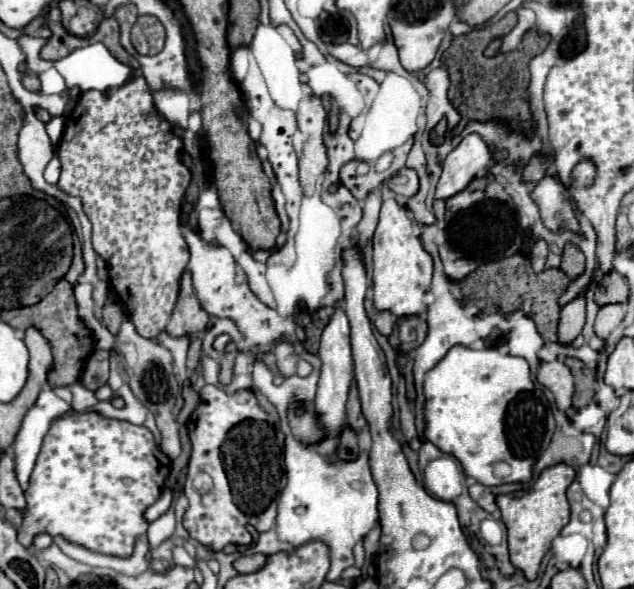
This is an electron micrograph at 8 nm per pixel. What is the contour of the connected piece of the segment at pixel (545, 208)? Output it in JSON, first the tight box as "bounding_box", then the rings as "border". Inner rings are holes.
{"bounding_box":[532,176,580,234],"border":[[[544,176],[534,188],[532,188],[532,200],[540,208],[542,224],[550,232],[562,232],[570,230],[574,234],[580,234],[578,226],[578,206],[574,198],[570,196],[568,188],[562,184],[560,176]]]}

